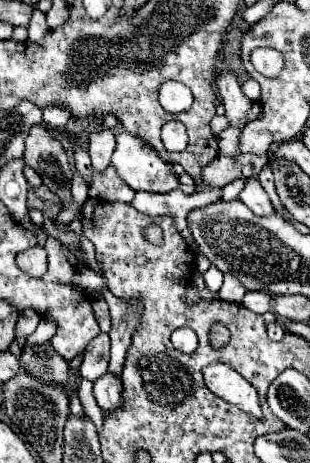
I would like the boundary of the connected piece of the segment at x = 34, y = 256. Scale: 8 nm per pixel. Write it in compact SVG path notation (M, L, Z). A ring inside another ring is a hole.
M34 246L26 252L20 252L16 256L16 262L18 266L28 272L30 276L36 276L36 278L42 278L48 270L48 260L46 260L46 250L40 248L40 246Z

